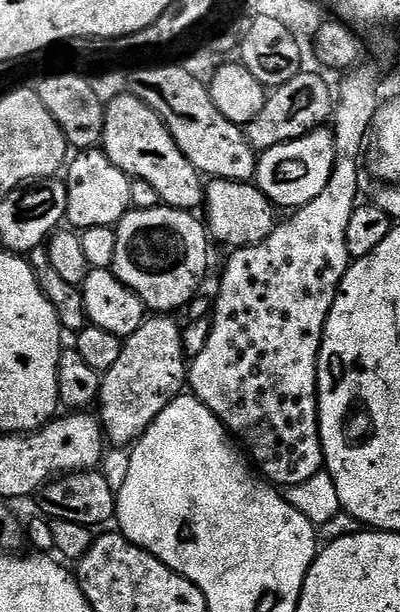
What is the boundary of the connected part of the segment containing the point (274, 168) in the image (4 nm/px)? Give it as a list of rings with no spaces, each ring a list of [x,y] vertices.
[[[322,126],[304,135],[303,138],[289,140],[260,153],[255,183],[274,205],[279,206],[284,200],[285,186],[288,186],[287,194],[295,204],[302,204],[318,197],[326,188],[336,158],[337,151],[332,129]]]

